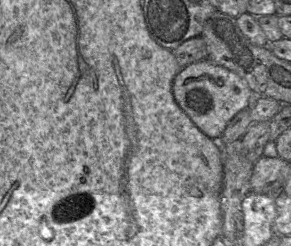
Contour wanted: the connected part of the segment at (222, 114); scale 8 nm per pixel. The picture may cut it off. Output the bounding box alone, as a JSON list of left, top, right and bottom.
[172,59,254,142]

